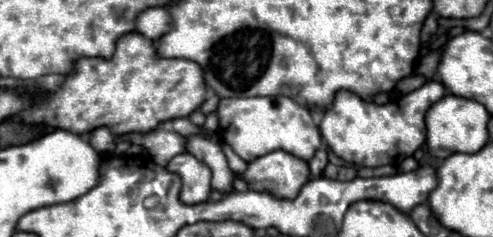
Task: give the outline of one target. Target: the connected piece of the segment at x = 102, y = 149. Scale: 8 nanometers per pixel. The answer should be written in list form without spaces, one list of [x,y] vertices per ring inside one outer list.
[[[96,128],[94,132],[90,132],[90,134],[88,134],[88,142],[90,142],[100,154],[114,152],[114,148],[116,148],[114,136],[110,134],[108,128]]]

